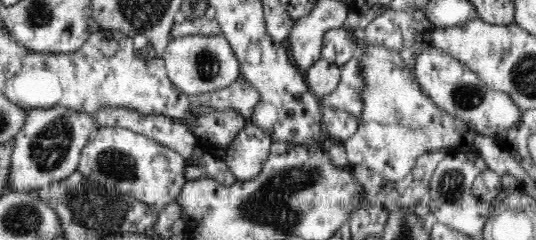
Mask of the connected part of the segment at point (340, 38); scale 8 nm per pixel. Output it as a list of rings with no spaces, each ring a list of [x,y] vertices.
[[[346,27],[330,29],[323,36],[321,57],[330,63],[343,66],[357,55],[354,43],[349,39],[349,31]]]

